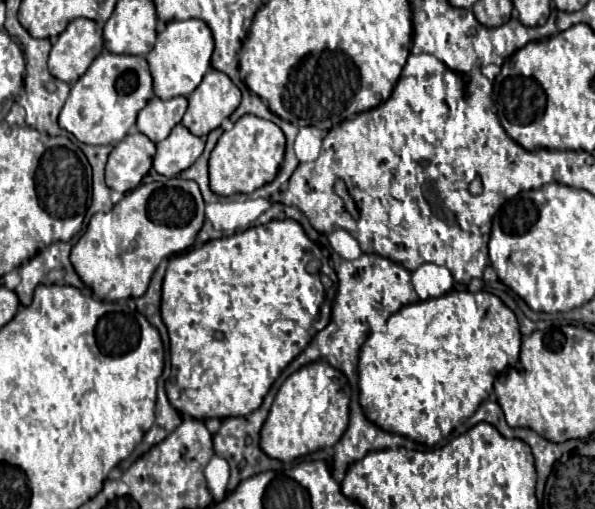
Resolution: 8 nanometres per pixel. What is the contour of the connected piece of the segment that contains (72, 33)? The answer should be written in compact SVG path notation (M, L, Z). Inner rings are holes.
M89 18L73 20L57 38L49 54L49 72L67 84L75 84L87 66L103 52L103 30Z

